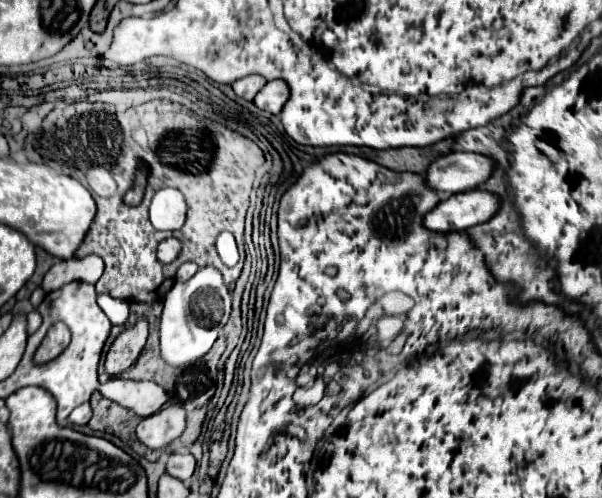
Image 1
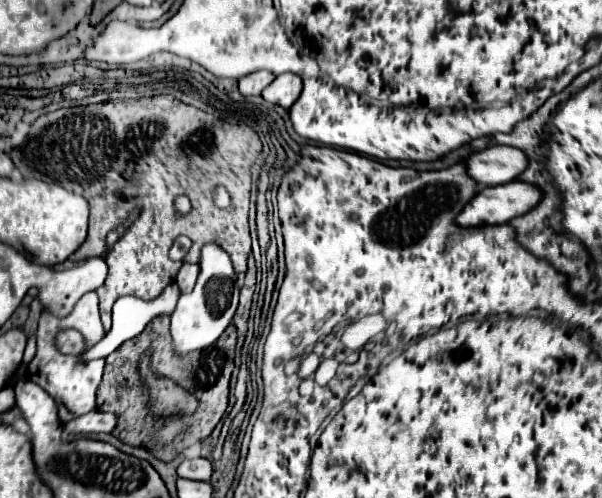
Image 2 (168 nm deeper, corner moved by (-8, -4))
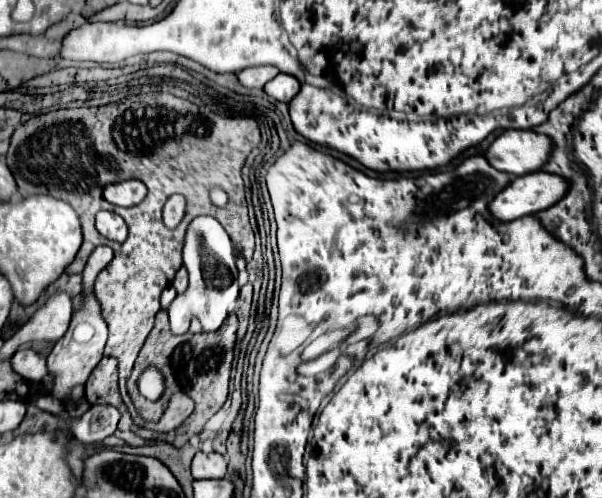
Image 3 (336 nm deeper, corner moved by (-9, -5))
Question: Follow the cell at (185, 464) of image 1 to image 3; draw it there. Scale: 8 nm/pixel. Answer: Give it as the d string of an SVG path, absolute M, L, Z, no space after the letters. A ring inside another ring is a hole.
M199 452L193 458L191 472L193 472L195 480L201 480L201 478L225 478L227 460L219 452L209 452L209 454Z

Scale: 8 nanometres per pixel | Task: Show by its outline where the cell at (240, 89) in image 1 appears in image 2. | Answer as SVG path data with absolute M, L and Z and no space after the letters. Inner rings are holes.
M256 71L256 73L250 73L246 77L242 77L238 81L238 87L240 87L240 93L244 97L252 97L252 95L260 95L272 81L274 81L274 73L270 71Z

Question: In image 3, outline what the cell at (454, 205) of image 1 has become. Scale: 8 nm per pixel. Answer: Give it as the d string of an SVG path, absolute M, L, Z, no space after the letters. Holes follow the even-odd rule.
M537 170L511 180L511 184L495 196L489 208L497 220L509 222L551 208L567 190L569 182L565 178Z

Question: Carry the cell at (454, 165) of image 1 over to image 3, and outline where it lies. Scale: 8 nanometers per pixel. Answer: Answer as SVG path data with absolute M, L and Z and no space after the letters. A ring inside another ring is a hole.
M505 130L487 150L485 158L489 164L501 172L509 172L511 176L523 176L535 170L541 170L541 164L549 160L553 150L553 140L545 134L537 134L533 130Z

